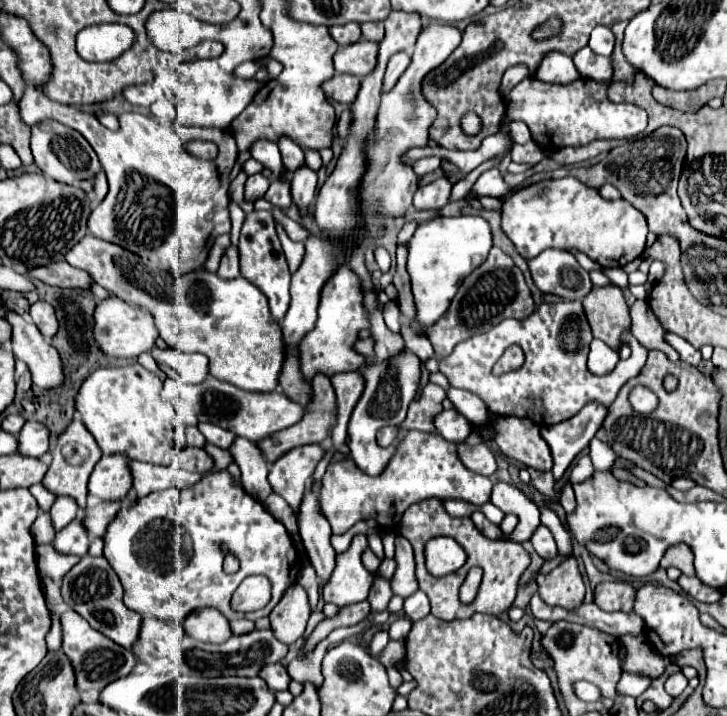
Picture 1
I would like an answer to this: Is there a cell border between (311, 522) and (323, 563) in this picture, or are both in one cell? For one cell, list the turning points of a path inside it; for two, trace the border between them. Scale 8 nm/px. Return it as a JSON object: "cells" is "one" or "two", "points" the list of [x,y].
{"cells":"one","points":[[318,543]]}

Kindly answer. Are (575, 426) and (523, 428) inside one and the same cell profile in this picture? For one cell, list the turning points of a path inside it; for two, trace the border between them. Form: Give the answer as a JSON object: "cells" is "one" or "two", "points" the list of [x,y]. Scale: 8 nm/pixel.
{"cells":"two","points":[[540,427],[540,435],[551,449],[553,457],[551,471]]}

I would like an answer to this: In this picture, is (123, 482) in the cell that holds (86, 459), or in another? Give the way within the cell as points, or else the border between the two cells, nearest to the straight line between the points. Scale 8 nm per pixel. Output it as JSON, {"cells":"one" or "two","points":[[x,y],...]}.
{"cells":"two","points":[[89,497],[89,478],[92,474],[92,471],[94,470],[94,467],[98,464],[98,461],[102,458],[103,454]]}

